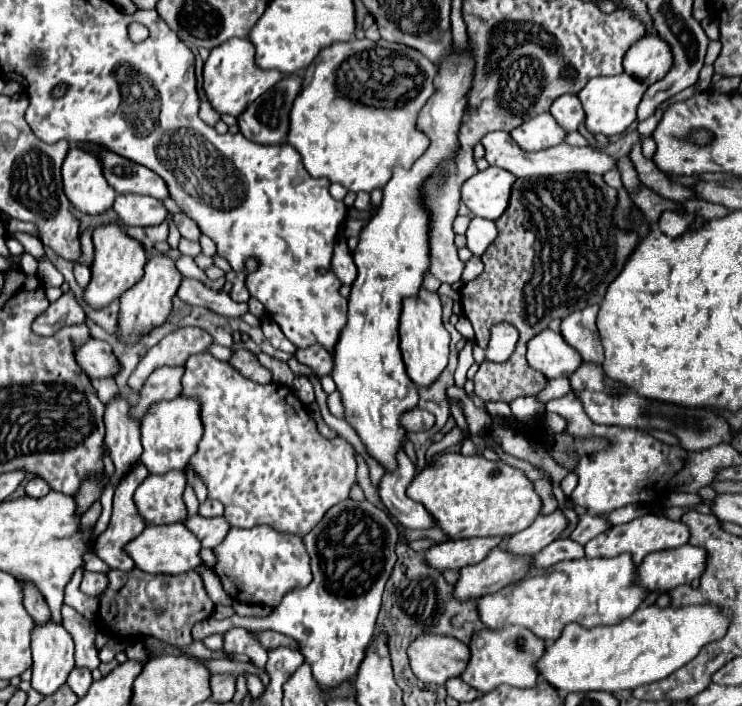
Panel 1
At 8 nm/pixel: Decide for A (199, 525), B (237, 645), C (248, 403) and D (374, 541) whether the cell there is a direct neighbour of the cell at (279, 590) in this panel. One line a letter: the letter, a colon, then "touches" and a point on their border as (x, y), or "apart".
A: touches (222, 540)
B: apart
C: touches (267, 526)
D: touches (310, 571)

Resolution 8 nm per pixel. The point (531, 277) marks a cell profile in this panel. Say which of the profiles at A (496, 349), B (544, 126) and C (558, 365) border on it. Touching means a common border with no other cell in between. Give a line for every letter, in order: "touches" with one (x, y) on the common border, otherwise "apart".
A: touches (489, 339)
B: apart
C: touches (526, 356)

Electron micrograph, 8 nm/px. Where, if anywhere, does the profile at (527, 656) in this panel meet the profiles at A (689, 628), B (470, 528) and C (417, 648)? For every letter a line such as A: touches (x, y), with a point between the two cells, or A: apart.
A: touches (537, 659)
B: apart
C: touches (467, 661)

